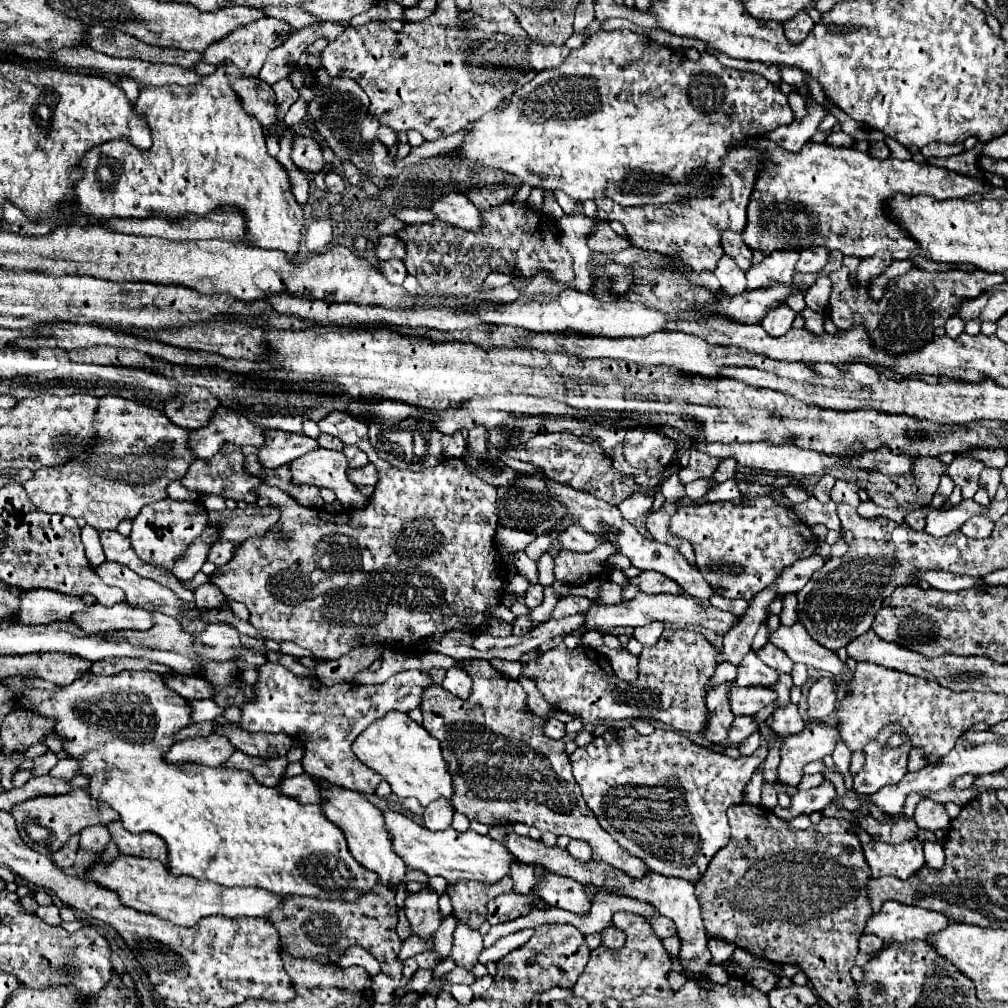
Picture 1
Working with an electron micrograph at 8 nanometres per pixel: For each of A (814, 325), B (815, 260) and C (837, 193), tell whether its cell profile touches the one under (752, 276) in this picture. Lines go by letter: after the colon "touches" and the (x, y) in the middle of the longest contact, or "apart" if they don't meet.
A: apart
B: touches (797, 261)
C: touches (783, 249)

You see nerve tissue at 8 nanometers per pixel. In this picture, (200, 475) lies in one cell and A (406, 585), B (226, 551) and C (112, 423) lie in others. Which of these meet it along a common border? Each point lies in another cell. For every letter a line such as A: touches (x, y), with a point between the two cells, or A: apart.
A: touches (256, 492)
B: apart
C: touches (187, 469)

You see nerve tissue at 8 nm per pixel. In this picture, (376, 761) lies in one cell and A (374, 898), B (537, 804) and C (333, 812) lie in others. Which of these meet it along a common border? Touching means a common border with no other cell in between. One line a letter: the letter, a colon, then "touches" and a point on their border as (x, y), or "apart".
A: apart
B: touches (444, 758)
C: apart

